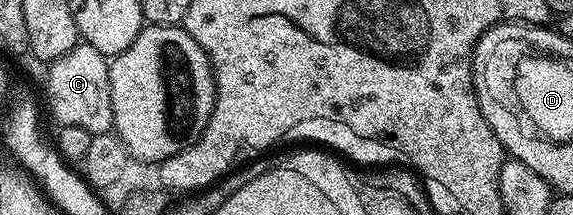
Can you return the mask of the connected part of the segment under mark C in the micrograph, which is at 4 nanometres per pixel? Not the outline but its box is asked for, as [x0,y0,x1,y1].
[45,43,114,134]

